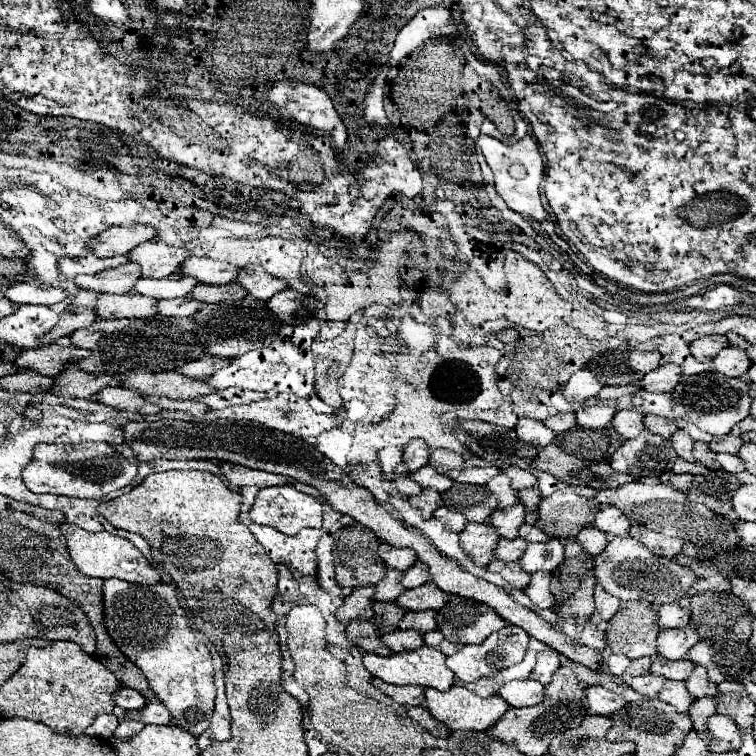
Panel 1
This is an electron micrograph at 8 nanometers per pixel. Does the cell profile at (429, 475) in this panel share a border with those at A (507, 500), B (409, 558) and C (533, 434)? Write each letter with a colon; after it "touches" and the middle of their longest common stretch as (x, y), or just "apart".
A: apart
B: apart
C: apart

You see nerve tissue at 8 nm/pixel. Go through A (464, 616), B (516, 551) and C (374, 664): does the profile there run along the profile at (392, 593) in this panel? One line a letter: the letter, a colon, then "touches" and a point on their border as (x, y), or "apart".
A: apart
B: apart
C: apart

